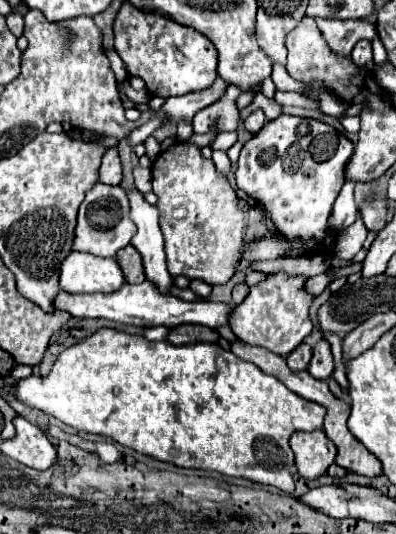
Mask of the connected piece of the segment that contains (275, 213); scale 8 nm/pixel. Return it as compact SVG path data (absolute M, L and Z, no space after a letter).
M286 114L268 122L258 136L244 144L236 166L238 188L262 206L262 212L268 214L276 226L278 238L286 236L286 240L300 242L300 248L288 254L290 258L328 248L326 244L336 236L328 220L332 204L344 184L344 168L352 152L354 144L332 126Z

